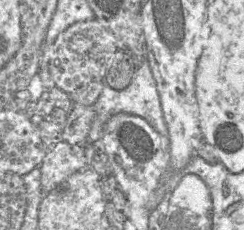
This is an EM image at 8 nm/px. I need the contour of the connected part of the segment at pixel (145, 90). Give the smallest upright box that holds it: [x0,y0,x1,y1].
[85,29,168,144]

